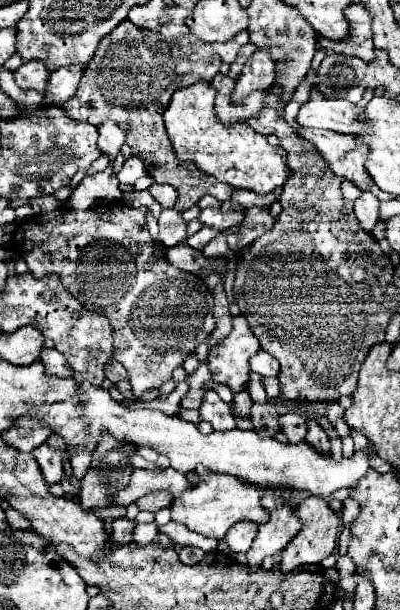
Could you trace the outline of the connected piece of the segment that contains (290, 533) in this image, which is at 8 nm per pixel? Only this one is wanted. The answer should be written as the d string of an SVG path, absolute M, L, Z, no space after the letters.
M264 491L262 495L262 505L272 513L272 519L260 525L258 535L246 553L250 567L260 567L264 557L282 551L302 529L300 519L294 515L294 507L280 499L282 497L278 497L274 491Z

